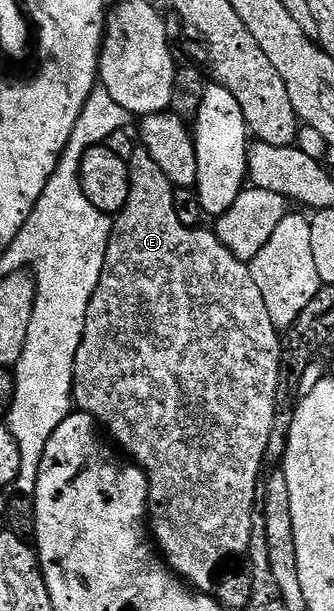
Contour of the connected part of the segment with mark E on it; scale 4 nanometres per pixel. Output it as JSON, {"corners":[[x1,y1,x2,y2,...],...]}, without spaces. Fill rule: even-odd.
{"corners":[[136,149,133,157,128,162,129,169,129,201,125,201,125,205,119,214,114,216,111,224,111,236,109,237,109,245,105,253,105,265,101,269,101,277,97,281,97,289,93,293,93,297,89,301,89,309,85,317,85,333,81,345,77,349,77,357,73,365,73,373,75,374,75,385,73,388,73,403,82,414,92,415,95,422,99,424,104,432,107,431,112,435,110,438,117,444,118,450,123,451,128,460,139,467,147,474,147,514,149,516,149,531,153,536,154,542,157,544,158,550,161,552,162,558,165,560,168,568,174,571,180,579,186,581,194,590,200,593,207,593,212,590,213,580,216,578,219,566,226,561,230,555,242,556,249,549,251,544,251,534,253,533,253,513,257,509,257,492,261,487,261,475,259,479,259,470,265,464,265,456,267,446,269,445,269,433,273,427,273,417,275,416,275,394,279,388,279,362,281,361,281,331,273,325,271,320,273,312,265,306,265,297,261,297,261,289,257,289,257,281,253,281,253,273,248,264,242,263,237,257,233,257,233,253,229,253,229,249,225,249,225,245,221,245,221,241,216,237,214,230,200,229,199,227,186,227,181,225,181,221,177,221,177,213,173,213,173,197,175,196,175,187,169,181,169,177,165,177,165,173,161,173,161,168,157,166,157,161,153,161,153,157,149,157,149,153,142,149]]}

